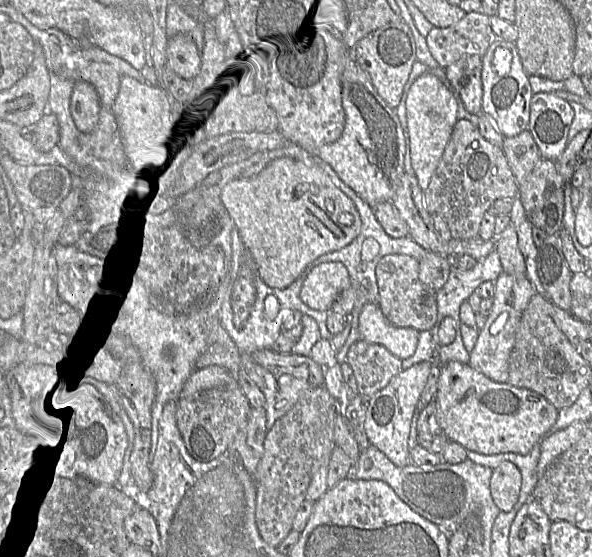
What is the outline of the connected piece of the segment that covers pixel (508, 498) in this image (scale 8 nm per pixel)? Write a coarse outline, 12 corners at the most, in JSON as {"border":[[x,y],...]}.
{"border":[[511,462],[493,469],[490,492],[502,512],[519,501],[522,475]]}

